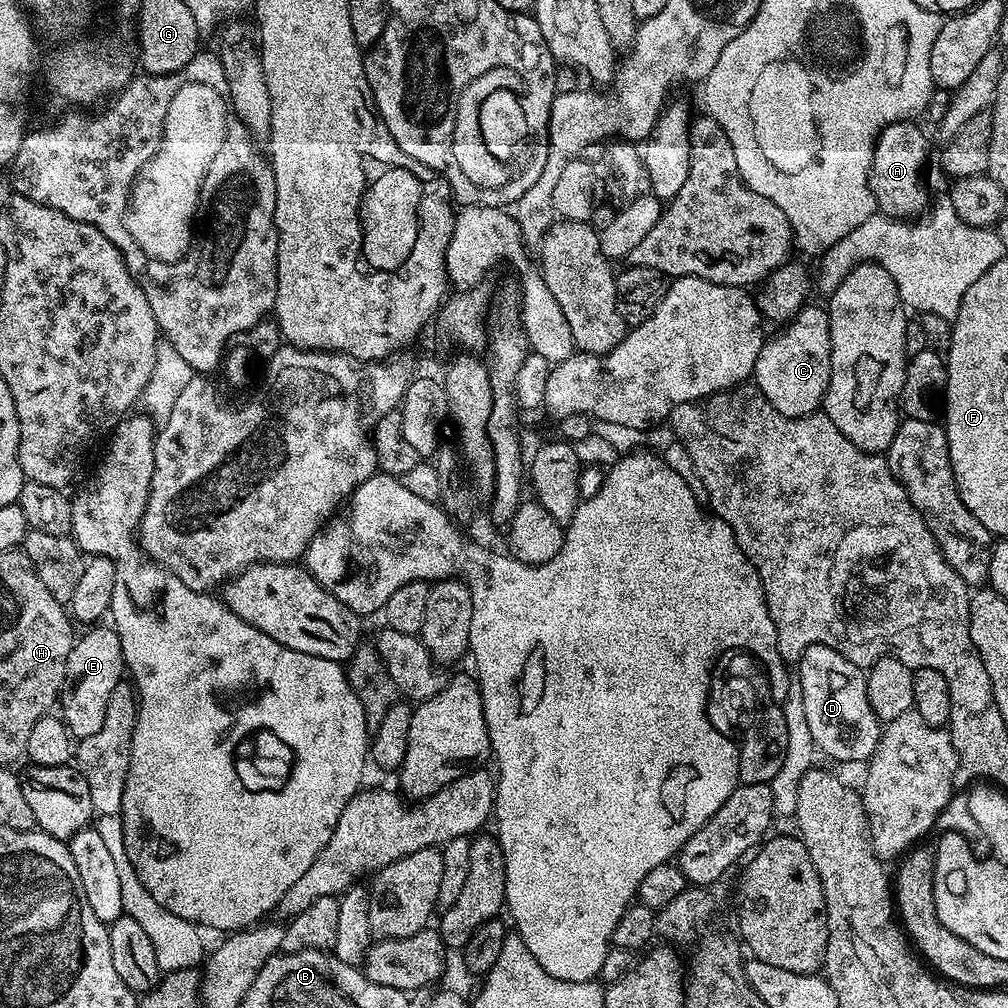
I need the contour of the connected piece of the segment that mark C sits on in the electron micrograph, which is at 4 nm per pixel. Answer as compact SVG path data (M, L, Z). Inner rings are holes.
M809 303L776 337L765 339L754 373L755 387L783 416L811 416L824 403L830 382L830 322L827 307Z

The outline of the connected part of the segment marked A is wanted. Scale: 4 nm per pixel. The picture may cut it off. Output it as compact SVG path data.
M899 120L886 126L876 139L868 185L876 199L876 207L885 216L916 218L929 207L924 189L924 163L928 160L928 140L916 122Z

